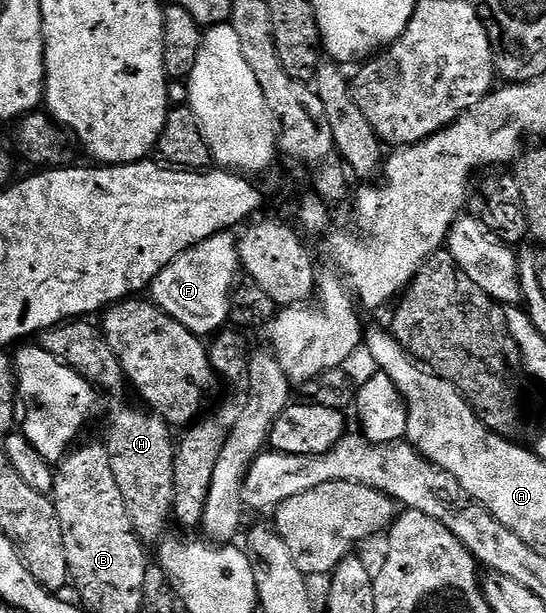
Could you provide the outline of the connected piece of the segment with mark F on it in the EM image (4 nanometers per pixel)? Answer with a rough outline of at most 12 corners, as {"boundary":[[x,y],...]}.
{"boundary":[[221,231],[161,269],[149,299],[193,334],[228,326],[236,236]]}

